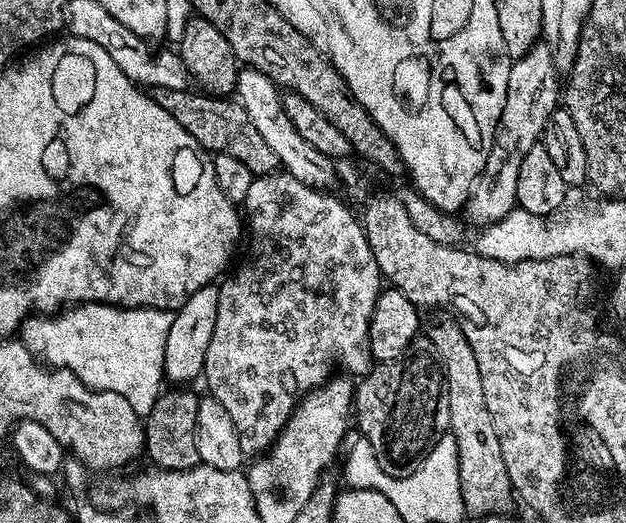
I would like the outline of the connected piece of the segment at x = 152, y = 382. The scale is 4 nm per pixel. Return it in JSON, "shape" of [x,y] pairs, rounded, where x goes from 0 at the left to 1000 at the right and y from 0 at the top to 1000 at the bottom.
{"shape":[[[126,581],[99,595],[96,602],[50,604],[34,621],[30,648],[78,704],[112,704],[152,750],[196,753],[196,761],[209,769],[209,784],[230,799],[241,792],[241,776],[248,776],[260,748],[260,677],[267,662],[267,631],[273,631],[275,614],[276,597],[260,589]]]}

